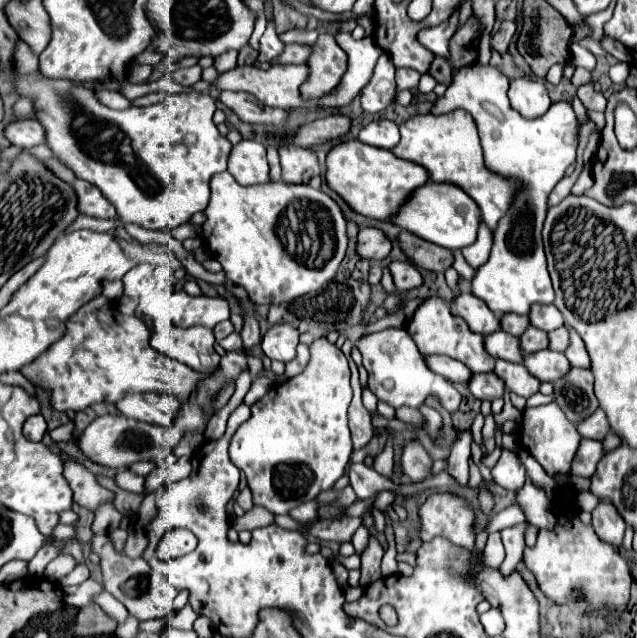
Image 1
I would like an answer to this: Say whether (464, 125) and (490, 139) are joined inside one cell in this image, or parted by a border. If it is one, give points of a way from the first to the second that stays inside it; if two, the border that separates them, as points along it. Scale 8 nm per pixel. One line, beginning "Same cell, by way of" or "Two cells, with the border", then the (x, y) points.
Two cells, with the border (430, 113), (443, 115), (456, 109), (463, 109), (469, 112), (477, 123), (486, 167), (490, 171), (495, 172), (495, 174), (519, 179), (522, 184)

